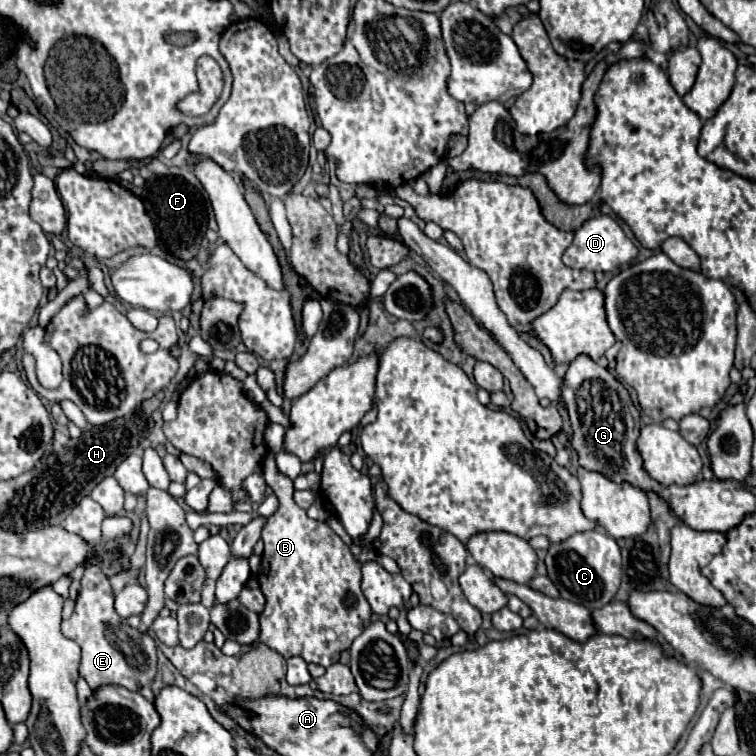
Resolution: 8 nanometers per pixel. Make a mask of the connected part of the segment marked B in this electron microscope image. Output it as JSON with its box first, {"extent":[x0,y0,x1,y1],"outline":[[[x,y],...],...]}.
{"extent":[258,454,372,668],"outline":[[[268,454],[264,460],[264,478],[266,478],[266,484],[278,496],[280,506],[266,520],[260,536],[264,542],[264,554],[258,570],[258,582],[260,582],[260,590],[266,596],[266,606],[260,612],[260,642],[276,650],[284,658],[300,656],[308,664],[320,664],[328,668],[340,658],[340,652],[348,650],[354,638],[358,638],[362,630],[370,624],[372,608],[368,606],[368,600],[360,590],[362,564],[354,558],[354,554],[350,552],[350,546],[344,544],[342,538],[326,522],[308,518],[306,510],[292,500],[294,486],[290,478],[278,474],[274,464],[274,454]]]}

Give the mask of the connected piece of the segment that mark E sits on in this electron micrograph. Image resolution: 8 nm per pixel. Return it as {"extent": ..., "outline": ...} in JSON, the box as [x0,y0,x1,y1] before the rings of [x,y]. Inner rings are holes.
{"extent":[62,566,156,692],"outline":[[[100,566],[86,568],[76,608],[70,620],[62,624],[62,634],[82,648],[80,676],[92,690],[108,684],[118,684],[132,692],[138,692],[142,686],[150,686],[156,678],[156,642],[148,632],[142,634],[140,630],[130,628],[128,622],[116,614],[112,588]]]}

